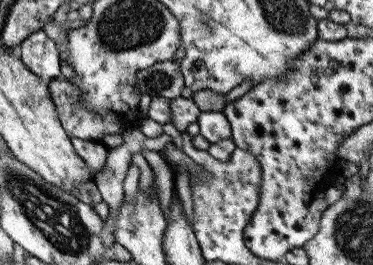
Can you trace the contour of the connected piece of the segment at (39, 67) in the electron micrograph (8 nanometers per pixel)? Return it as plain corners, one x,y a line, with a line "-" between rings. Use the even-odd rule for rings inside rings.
41,29
30,34
19,46
23,64
48,82
61,77
61,59
57,44

